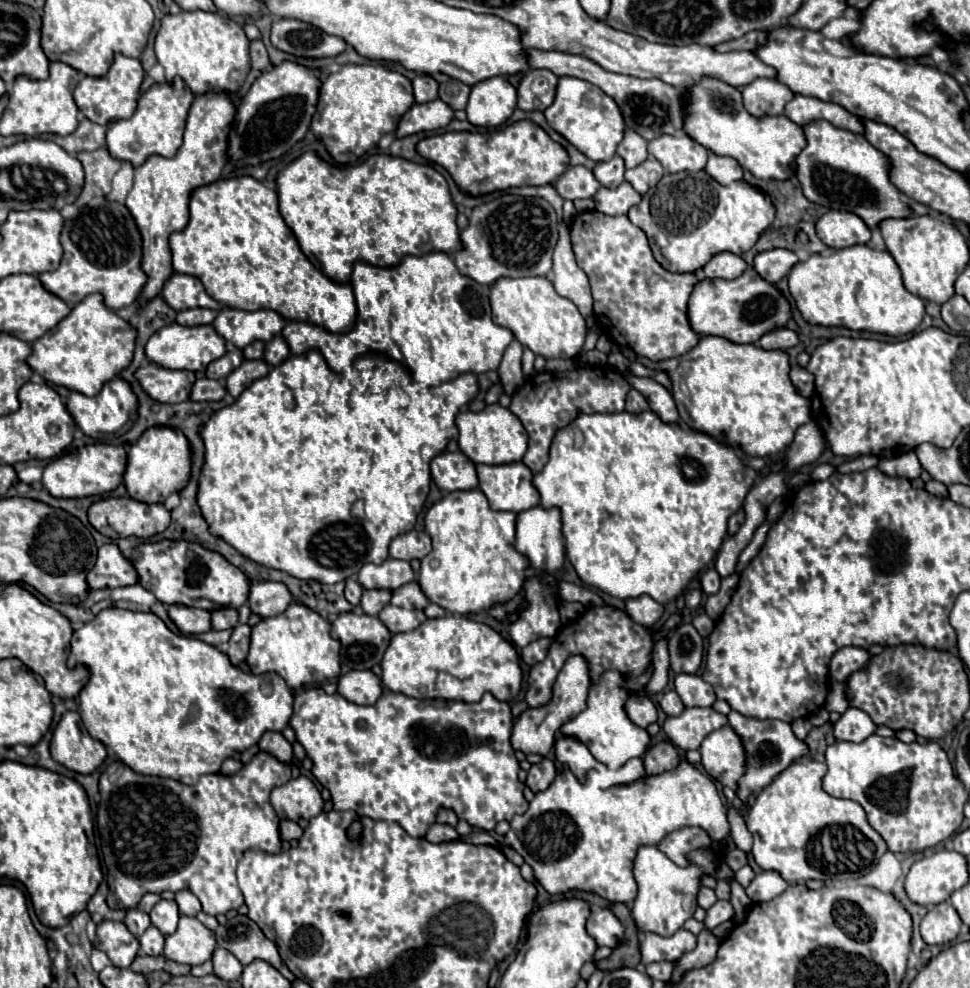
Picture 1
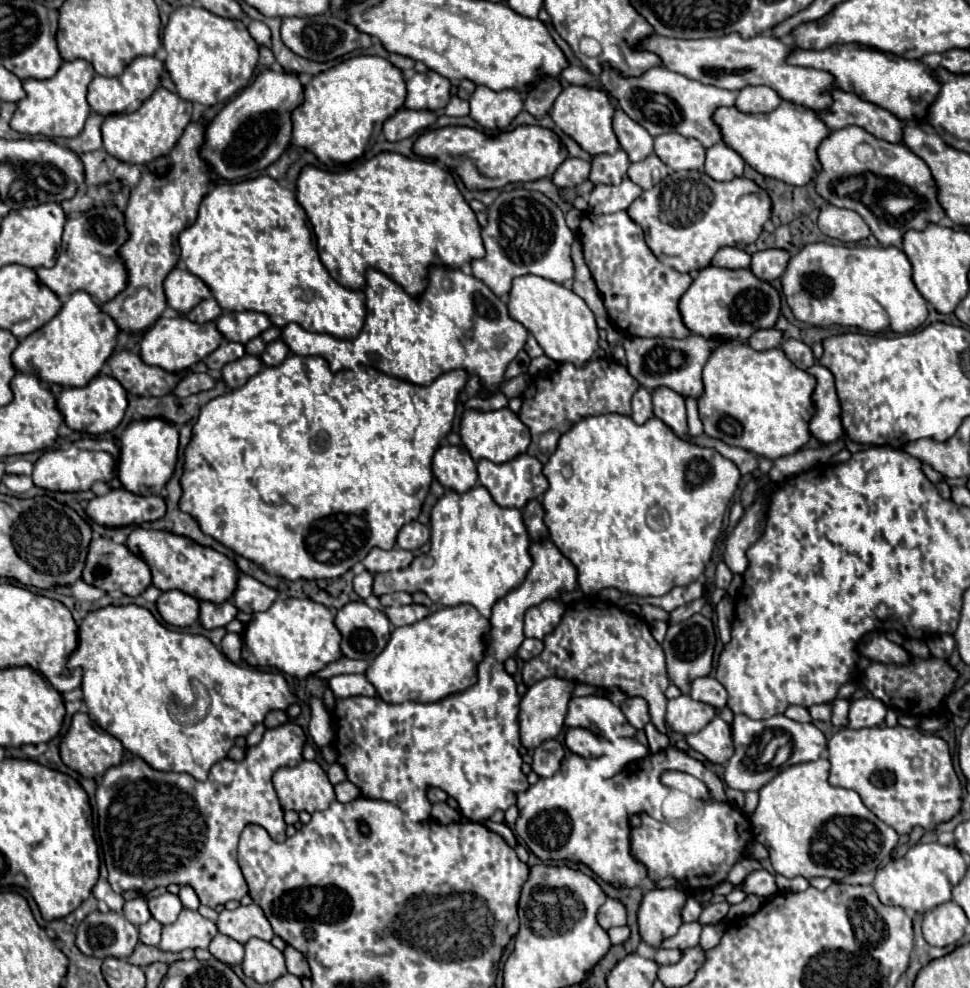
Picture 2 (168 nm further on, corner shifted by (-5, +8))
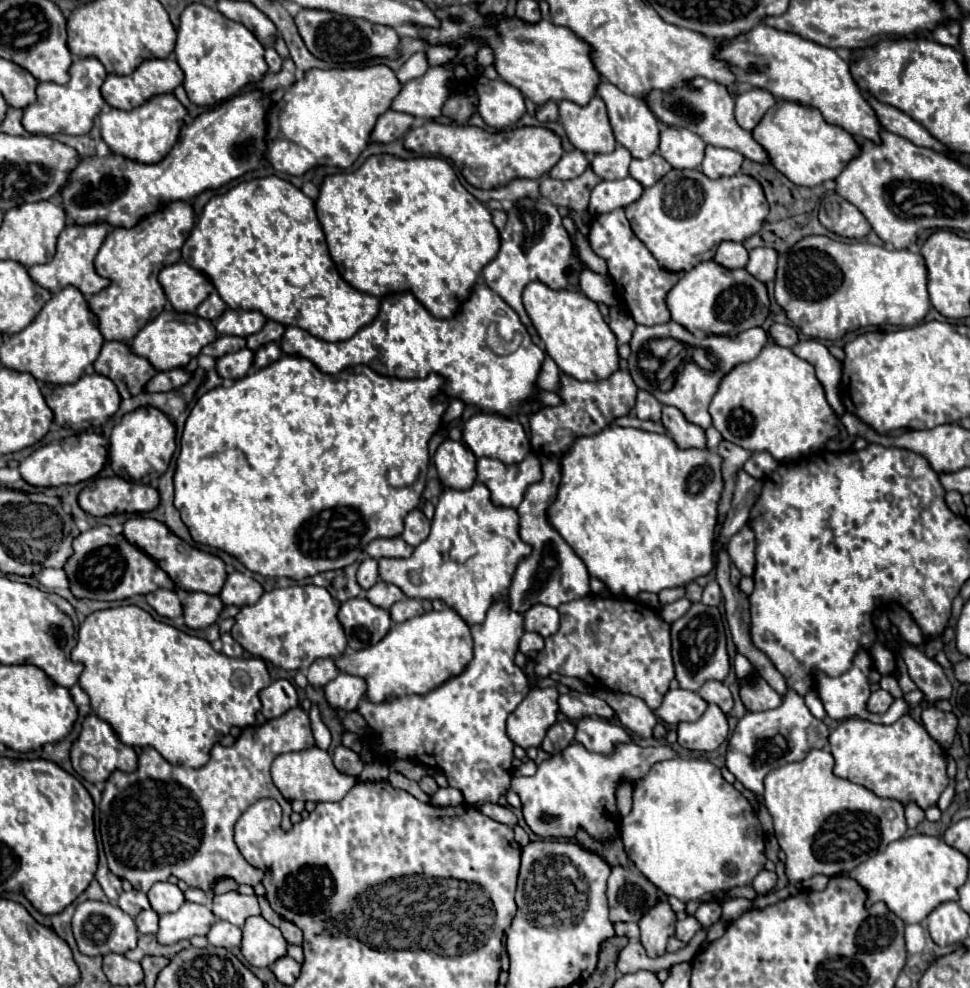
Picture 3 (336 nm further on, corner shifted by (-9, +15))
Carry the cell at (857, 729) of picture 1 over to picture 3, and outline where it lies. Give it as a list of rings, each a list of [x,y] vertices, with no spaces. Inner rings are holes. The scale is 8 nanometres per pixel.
[[[877,689],[869,697],[869,711],[873,711],[873,713],[885,713],[891,703],[893,703],[891,693],[885,691],[885,689]]]

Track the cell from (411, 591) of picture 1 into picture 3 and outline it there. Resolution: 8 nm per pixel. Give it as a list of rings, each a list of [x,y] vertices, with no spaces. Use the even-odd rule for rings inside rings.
[[[377,581],[371,589],[367,589],[367,599],[381,609],[389,609],[393,603],[403,599],[403,593],[395,585],[389,585],[385,581]]]

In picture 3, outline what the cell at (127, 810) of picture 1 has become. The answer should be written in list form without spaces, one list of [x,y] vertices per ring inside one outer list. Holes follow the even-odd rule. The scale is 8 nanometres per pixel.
[[[295,707],[277,719],[265,721],[263,725],[245,727],[237,737],[237,741],[229,747],[213,745],[209,761],[199,769],[191,769],[185,765],[171,765],[153,747],[145,747],[143,753],[139,755],[139,769],[133,773],[115,771],[107,779],[103,791],[103,799],[99,805],[99,833],[109,869],[113,871],[113,875],[117,875],[119,879],[127,879],[133,885],[133,889],[143,893],[147,893],[153,883],[167,881],[171,875],[183,879],[189,887],[199,887],[203,891],[207,891],[207,887],[215,881],[215,877],[231,877],[237,883],[247,883],[255,887],[257,883],[261,883],[267,871],[257,869],[243,859],[237,845],[233,843],[233,827],[249,805],[253,805],[259,799],[273,797],[275,801],[279,801],[283,809],[281,829],[283,831],[291,829],[289,819],[291,803],[273,785],[269,767],[277,755],[303,751],[313,745],[315,739],[311,733],[309,715],[301,707]]]

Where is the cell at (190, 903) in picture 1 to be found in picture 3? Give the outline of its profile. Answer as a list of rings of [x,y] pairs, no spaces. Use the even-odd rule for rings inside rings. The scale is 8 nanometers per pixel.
[[[189,887],[189,889],[185,891],[185,899],[191,901],[191,903],[201,903],[201,905],[205,905],[205,903],[209,901],[207,893],[205,893],[203,889],[195,889],[195,887]]]

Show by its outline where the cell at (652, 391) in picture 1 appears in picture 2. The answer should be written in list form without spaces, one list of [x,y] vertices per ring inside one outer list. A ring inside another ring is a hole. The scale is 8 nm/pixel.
[[[655,388],[653,396],[653,412],[659,420],[663,420],[675,434],[687,434],[687,414],[683,398],[671,388]]]

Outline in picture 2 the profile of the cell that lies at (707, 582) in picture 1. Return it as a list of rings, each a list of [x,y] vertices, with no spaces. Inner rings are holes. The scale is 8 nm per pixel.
[[[719,560],[717,562],[717,568],[715,568],[715,586],[727,590],[729,584],[731,584],[731,578],[733,578],[733,572],[725,566],[723,560]]]

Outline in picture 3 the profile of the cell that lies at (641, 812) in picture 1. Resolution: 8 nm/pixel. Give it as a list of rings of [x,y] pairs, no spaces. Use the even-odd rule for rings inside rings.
[[[571,743],[561,753],[549,755],[537,767],[533,777],[513,777],[511,789],[519,795],[523,805],[523,819],[533,833],[543,839],[573,837],[583,827],[595,839],[611,839],[619,831],[619,813],[615,807],[615,789],[623,777],[641,779],[651,765],[663,759],[673,759],[675,751],[669,745],[641,747],[623,743],[611,755],[587,751],[579,743]]]

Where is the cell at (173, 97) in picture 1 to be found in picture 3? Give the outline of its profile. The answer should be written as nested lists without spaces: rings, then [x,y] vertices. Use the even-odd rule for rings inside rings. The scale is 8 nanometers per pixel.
[[[173,93],[157,95],[145,105],[131,109],[131,111],[109,109],[107,113],[101,113],[99,117],[101,137],[115,155],[121,155],[139,163],[159,163],[171,151],[173,143],[177,141],[185,115],[187,115],[187,109],[175,99]]]

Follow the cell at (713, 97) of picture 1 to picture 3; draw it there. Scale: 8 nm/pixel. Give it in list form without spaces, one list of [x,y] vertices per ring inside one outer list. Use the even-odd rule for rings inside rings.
[[[779,101],[773,105],[763,121],[753,129],[755,141],[769,153],[771,163],[795,185],[815,187],[837,175],[845,165],[859,155],[859,143],[845,129],[829,125],[817,109],[793,101]]]

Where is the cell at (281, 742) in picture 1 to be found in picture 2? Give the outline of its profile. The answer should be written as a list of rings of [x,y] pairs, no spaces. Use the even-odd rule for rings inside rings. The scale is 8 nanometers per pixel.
[[[269,712],[263,724],[265,724],[267,728],[277,728],[279,724],[287,724],[287,722],[289,722],[289,718],[287,718],[285,712]]]

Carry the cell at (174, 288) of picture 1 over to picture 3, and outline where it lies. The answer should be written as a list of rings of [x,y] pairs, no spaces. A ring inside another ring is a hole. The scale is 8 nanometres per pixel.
[[[183,261],[163,267],[159,271],[159,283],[167,293],[171,307],[179,309],[179,313],[193,313],[213,291],[211,281],[201,271],[189,267]]]

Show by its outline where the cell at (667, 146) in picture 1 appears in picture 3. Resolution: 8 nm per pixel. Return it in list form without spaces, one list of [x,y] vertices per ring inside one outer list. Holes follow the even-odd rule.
[[[663,127],[657,153],[673,169],[697,169],[703,161],[705,141],[683,127]]]

